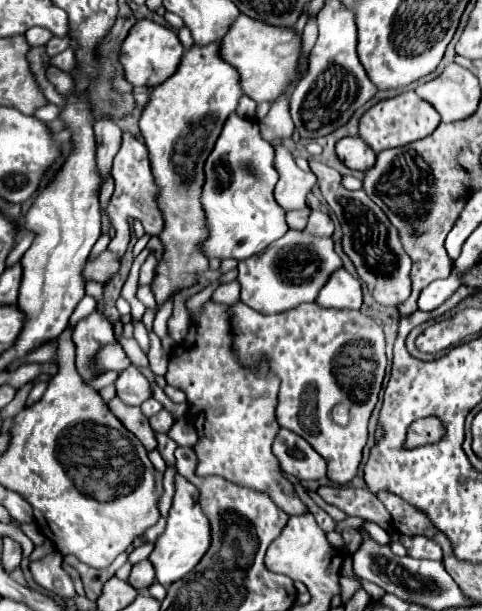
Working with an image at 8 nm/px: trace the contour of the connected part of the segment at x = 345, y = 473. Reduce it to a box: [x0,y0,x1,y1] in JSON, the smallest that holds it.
[232,302,386,486]

